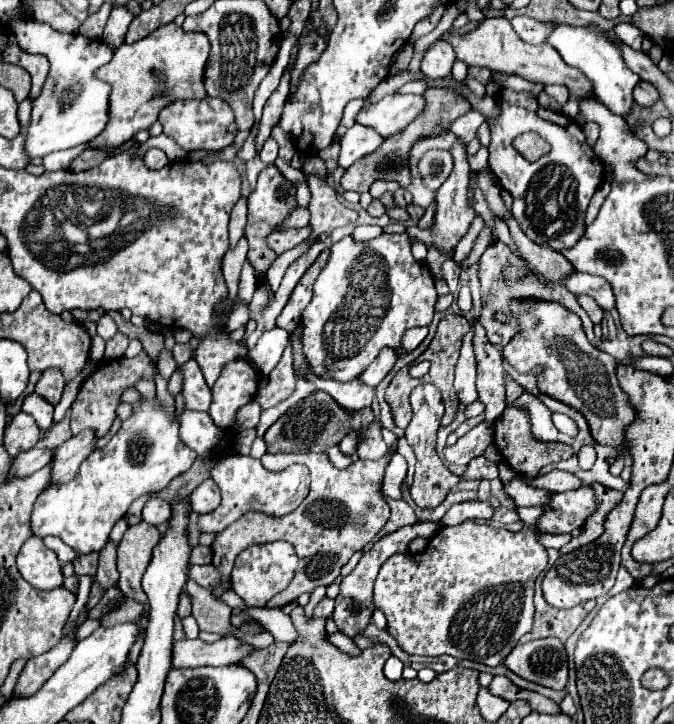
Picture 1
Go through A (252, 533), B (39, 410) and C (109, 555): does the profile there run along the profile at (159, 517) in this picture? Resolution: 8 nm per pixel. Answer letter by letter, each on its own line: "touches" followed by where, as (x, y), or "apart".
A: apart
B: apart
C: apart

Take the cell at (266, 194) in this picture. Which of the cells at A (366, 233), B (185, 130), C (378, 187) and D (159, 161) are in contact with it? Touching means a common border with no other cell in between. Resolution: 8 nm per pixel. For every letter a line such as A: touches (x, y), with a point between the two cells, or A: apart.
A: apart
B: apart
C: apart
D: apart

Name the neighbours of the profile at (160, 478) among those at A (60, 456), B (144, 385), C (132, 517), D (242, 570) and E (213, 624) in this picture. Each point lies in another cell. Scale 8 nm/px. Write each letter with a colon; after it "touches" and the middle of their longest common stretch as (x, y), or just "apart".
A: touches (76, 472)
B: touches (150, 400)
C: touches (135, 499)
D: apart
E: apart

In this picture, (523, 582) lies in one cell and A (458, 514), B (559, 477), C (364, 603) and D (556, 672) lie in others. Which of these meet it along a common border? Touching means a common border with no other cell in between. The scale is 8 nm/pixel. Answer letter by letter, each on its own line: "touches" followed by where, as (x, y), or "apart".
A: touches (457, 524)
B: touches (567, 491)
C: touches (378, 572)
D: touches (509, 651)

